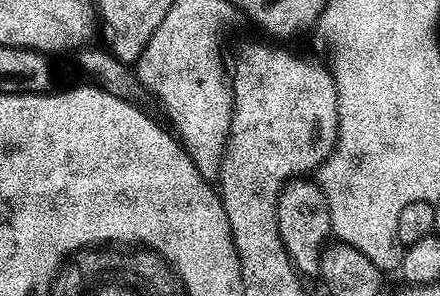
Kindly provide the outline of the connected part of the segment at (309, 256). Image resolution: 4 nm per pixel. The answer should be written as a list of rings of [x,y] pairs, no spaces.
[[[293,178],[282,186],[282,193],[278,195],[278,233],[284,242],[284,250],[290,256],[295,269],[299,273],[318,276],[318,267],[322,250],[331,239],[330,211],[328,202],[324,198],[322,188],[313,179]]]

